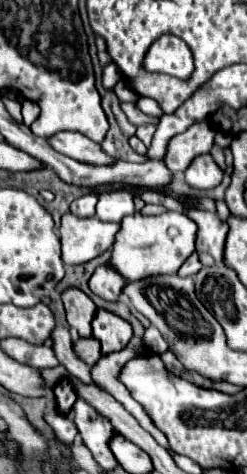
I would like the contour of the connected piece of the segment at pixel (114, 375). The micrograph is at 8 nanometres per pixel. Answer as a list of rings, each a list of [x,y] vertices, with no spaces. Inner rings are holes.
[[[133,337],[126,349],[122,351],[116,351],[116,353],[108,353],[104,357],[100,357],[100,361],[92,367],[92,377],[96,381],[98,387],[102,387],[104,391],[108,391],[116,401],[120,401],[124,405],[124,409],[128,413],[132,413],[136,417],[136,421],[146,427],[152,437],[162,445],[166,447],[168,451],[171,450],[170,445],[168,445],[168,439],[150,423],[147,413],[144,411],[143,407],[136,403],[133,397],[130,395],[130,392],[124,387],[122,383],[118,380],[118,373],[120,373],[122,367],[127,361],[140,356],[144,351],[140,351],[142,347],[142,338]]]

